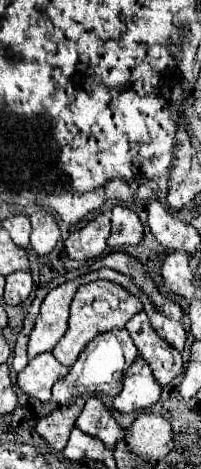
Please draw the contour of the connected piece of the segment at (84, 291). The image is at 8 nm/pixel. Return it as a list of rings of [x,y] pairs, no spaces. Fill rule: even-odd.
[[[92,281],[82,285],[76,291],[76,297],[72,299],[70,305],[70,319],[68,319],[68,331],[64,337],[58,341],[58,345],[52,349],[52,355],[66,367],[72,367],[74,361],[78,359],[80,351],[86,347],[90,339],[96,335],[110,331],[110,329],[122,329],[128,319],[132,319],[136,313],[142,311],[142,303],[130,295],[126,289],[112,281]]]

